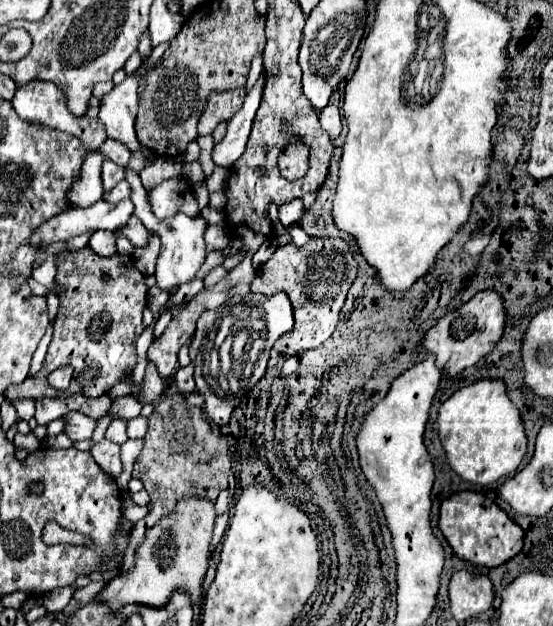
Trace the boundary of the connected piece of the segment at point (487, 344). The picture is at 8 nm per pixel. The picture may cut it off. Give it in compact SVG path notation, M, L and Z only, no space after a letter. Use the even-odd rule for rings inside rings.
M478 291L468 303L440 317L436 325L424 335L422 347L428 353L436 355L436 365L444 373L458 375L462 369L472 367L474 363L478 363L484 355L488 355L494 349L494 345L502 337L504 319L506 315L504 315L500 295L496 291Z

